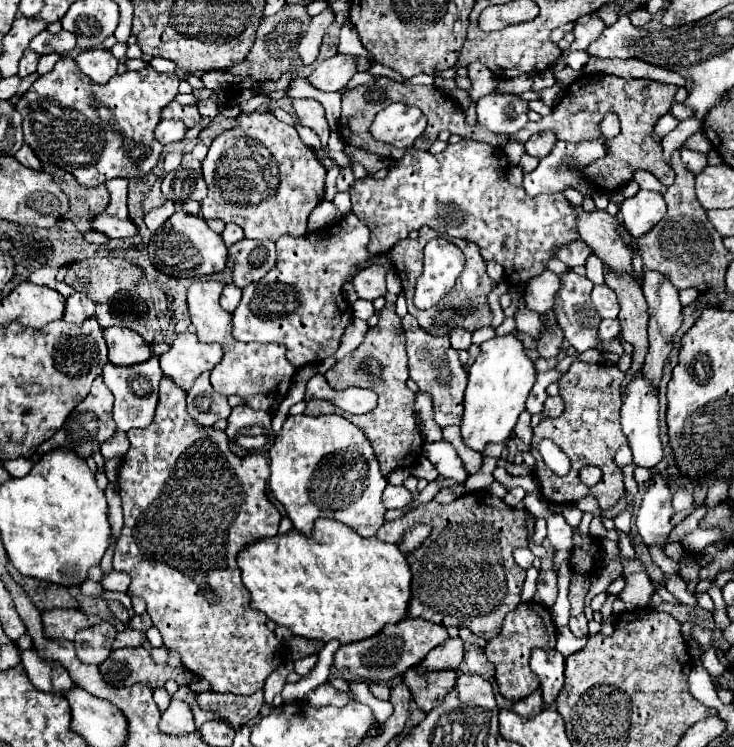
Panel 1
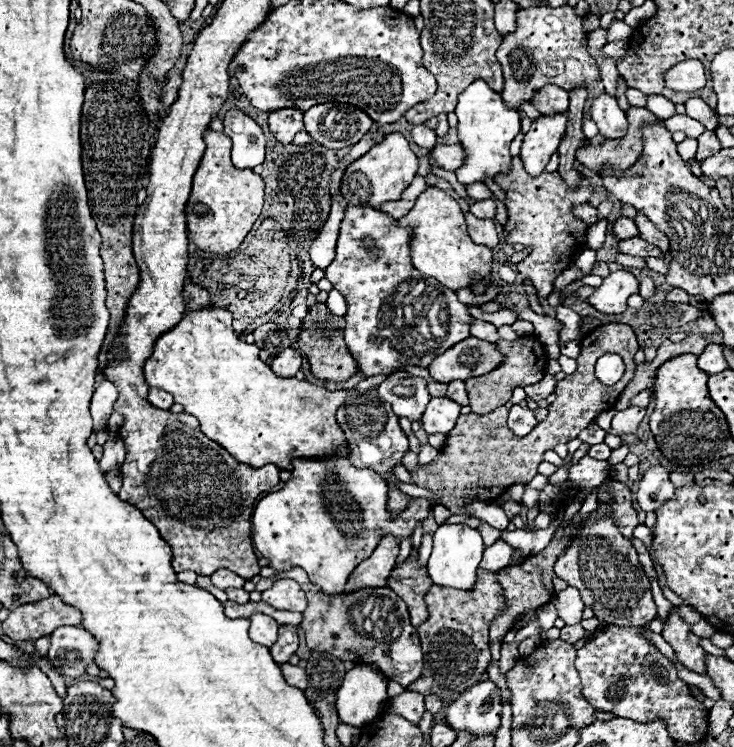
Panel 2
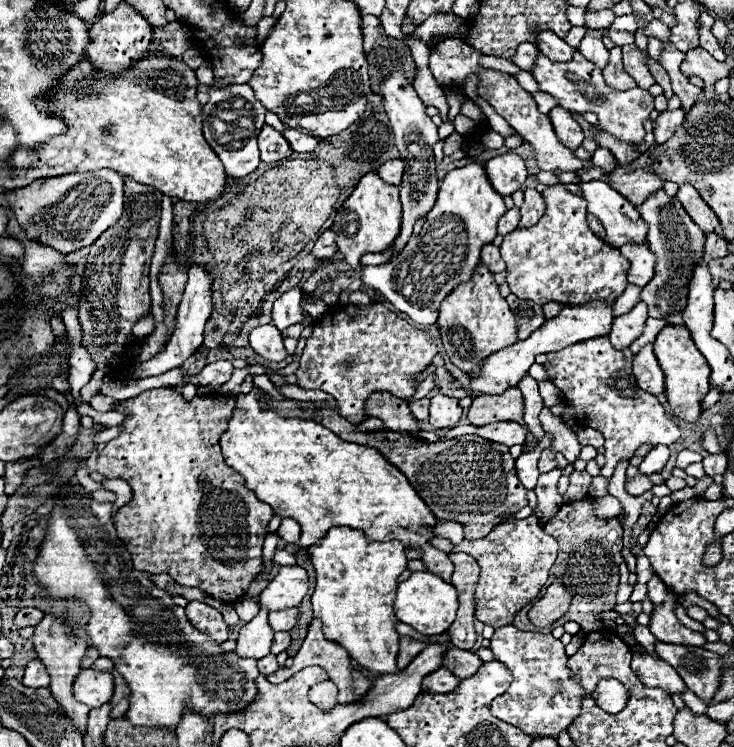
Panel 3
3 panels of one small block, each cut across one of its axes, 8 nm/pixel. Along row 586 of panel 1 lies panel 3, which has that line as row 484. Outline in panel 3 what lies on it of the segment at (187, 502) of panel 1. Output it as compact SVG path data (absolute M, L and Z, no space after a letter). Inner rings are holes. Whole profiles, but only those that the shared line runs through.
M170 386L146 390L116 408L130 414L130 418L122 424L122 434L102 448L96 464L96 472L106 478L126 480L134 490L132 500L118 510L114 524L118 538L132 552L134 568L150 574L170 574L178 584L200 588L206 596L224 604L242 598L260 574L264 566L262 542L268 534L268 522L274 516L272 508L246 488L242 476L224 464L220 436L228 428L234 406L236 400L222 394L196 396L192 402L186 402Z

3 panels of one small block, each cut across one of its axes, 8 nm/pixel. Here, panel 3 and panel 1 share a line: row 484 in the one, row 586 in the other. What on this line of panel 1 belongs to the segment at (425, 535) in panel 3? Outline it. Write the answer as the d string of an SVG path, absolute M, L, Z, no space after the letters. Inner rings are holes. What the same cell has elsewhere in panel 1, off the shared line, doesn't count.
M318 518L310 540L302 538L296 530L288 536L260 540L240 552L238 566L242 570L242 582L252 594L250 606L264 612L278 626L286 626L294 634L310 640L338 640L340 644L350 644L372 638L382 632L386 624L398 624L408 618L412 572L406 556L396 544L380 542L378 538L362 538L336 520Z

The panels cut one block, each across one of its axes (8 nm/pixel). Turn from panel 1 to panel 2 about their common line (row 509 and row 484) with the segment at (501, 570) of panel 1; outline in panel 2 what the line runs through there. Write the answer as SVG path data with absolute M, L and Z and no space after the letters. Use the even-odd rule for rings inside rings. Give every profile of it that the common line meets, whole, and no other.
M604 324L590 330L588 334L582 336L582 342L580 342L580 356L576 358L578 370L556 384L556 392L554 392L556 400L548 406L546 420L538 422L528 436L518 438L508 430L506 426L508 410L504 406L484 416L472 414L472 412L460 414L454 430L450 430L446 438L446 446L440 450L440 456L432 464L418 466L418 470L412 472L414 484L428 488L432 492L438 492L442 496L438 504L446 506L452 514L460 514L460 512L466 512L462 508L464 502L470 502L470 500L492 502L506 488L514 484L530 482L536 476L536 468L542 462L542 454L546 450L552 450L554 444L558 442L570 442L584 428L588 428L600 412L606 412L616 404L618 396L622 394L630 378L634 376L634 370L636 370L634 354L638 352L638 348L640 346L638 346L636 334L626 324ZM608 352L620 354L626 364L626 372L622 380L612 386L604 386L594 376L596 360Z

